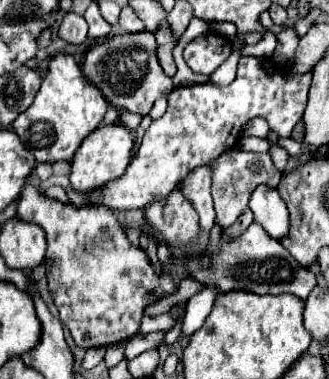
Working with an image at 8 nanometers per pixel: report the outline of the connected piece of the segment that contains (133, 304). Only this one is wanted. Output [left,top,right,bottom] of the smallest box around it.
[17,179,175,349]

